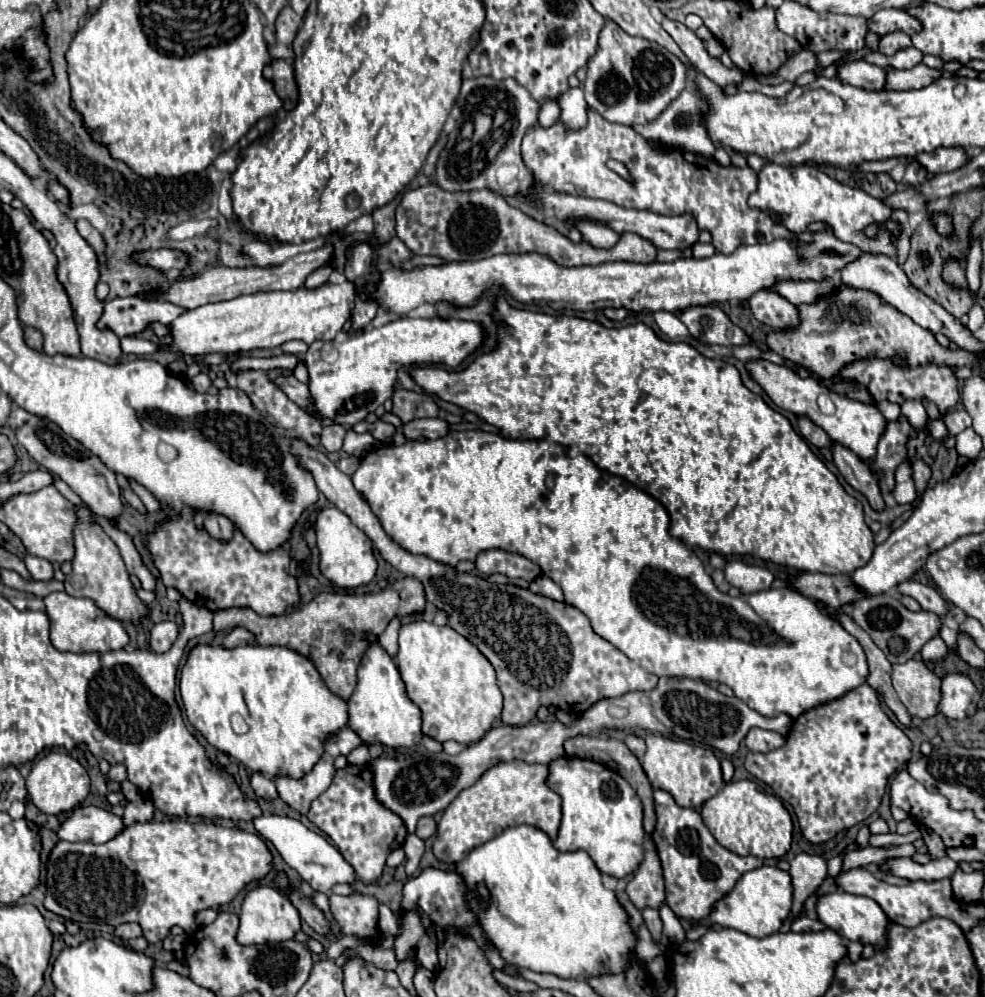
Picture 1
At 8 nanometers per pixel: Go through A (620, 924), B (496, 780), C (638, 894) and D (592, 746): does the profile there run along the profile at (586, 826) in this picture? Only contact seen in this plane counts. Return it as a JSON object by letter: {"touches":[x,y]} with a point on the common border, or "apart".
{"A":{"touches":[583,851]},"B":{"touches":[561,801]},"C":{"touches":[642,856]},"D":{"touches":[621,777]}}

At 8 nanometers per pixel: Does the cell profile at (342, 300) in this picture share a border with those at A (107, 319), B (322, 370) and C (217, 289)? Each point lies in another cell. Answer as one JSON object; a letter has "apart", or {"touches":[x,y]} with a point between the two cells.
{"A":{"touches":[175,318]},"B":{"touches":[325,340]},"C":{"touches":[244,294]}}

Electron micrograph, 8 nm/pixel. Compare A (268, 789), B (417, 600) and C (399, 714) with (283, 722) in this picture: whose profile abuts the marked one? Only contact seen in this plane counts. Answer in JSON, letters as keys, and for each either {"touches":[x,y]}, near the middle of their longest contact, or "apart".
{"A":{"touches":[262,773]},"B":{"touches":[307,659]},"C":{"touches":[347,712]}}

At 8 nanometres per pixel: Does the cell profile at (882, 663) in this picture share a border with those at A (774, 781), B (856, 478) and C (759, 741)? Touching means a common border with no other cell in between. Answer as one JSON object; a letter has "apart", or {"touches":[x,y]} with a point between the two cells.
{"A":{"touches":[874,688]},"B":"apart","C":"apart"}

